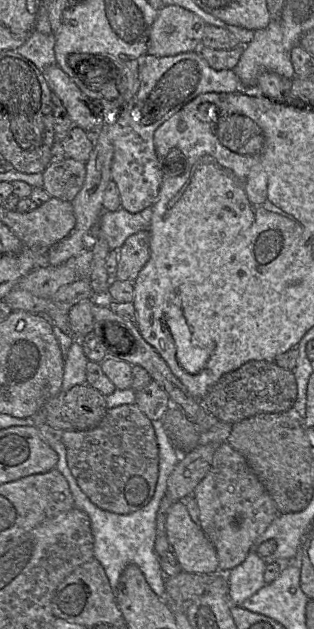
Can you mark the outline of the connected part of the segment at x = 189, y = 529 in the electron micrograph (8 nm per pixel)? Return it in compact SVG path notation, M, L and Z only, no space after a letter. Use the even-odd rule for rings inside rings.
M180 500L173 502L168 510L165 535L174 549L182 571L189 573L219 571L213 544L200 526L191 519L187 508Z

